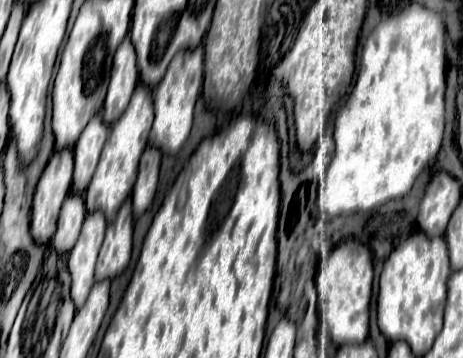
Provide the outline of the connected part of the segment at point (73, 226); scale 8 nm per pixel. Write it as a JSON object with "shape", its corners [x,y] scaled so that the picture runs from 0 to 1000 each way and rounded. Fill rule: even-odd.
{"shape":[[[151,539],[134,573],[130,612],[125,612],[125,645],[112,668],[112,690],[125,707],[147,712],[156,701],[156,690],[164,684],[164,668],[173,662],[181,606],[186,606],[186,578],[181,578],[177,545]]]}

